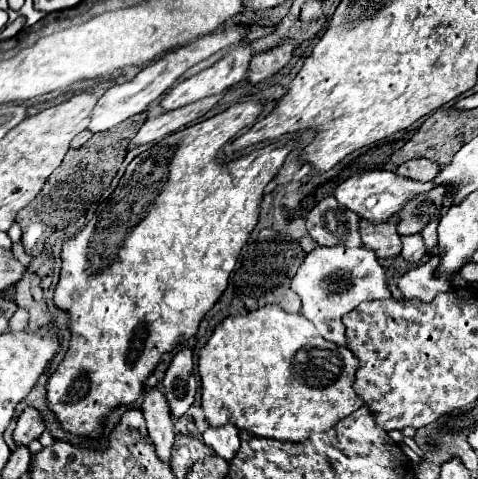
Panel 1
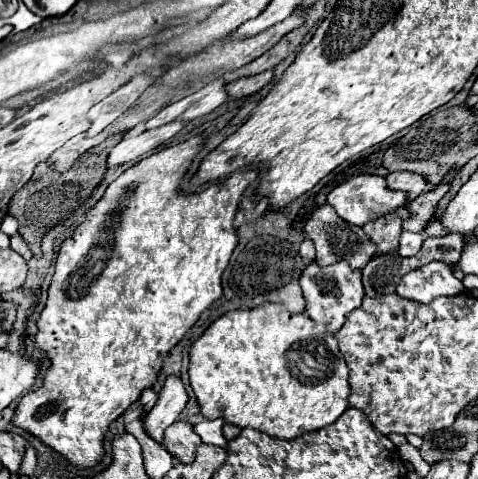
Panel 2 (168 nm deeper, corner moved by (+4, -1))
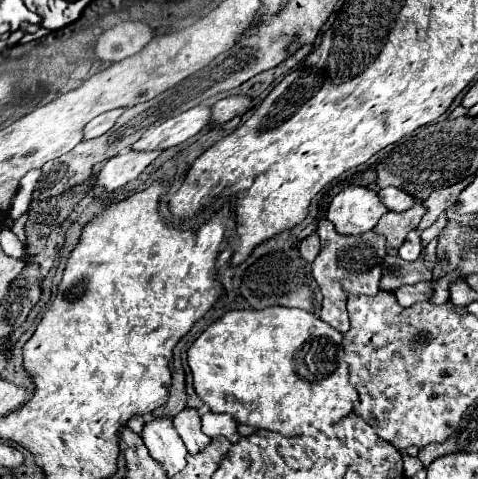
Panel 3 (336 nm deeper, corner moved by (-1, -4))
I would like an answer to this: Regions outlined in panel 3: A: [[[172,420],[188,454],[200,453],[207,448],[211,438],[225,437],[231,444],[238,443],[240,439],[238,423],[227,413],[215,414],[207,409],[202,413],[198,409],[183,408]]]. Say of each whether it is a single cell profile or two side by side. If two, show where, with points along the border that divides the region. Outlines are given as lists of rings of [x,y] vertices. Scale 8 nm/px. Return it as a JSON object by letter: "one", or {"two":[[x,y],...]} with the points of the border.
{"A":{"two":[[201,412],[201,430],[210,438]]}}

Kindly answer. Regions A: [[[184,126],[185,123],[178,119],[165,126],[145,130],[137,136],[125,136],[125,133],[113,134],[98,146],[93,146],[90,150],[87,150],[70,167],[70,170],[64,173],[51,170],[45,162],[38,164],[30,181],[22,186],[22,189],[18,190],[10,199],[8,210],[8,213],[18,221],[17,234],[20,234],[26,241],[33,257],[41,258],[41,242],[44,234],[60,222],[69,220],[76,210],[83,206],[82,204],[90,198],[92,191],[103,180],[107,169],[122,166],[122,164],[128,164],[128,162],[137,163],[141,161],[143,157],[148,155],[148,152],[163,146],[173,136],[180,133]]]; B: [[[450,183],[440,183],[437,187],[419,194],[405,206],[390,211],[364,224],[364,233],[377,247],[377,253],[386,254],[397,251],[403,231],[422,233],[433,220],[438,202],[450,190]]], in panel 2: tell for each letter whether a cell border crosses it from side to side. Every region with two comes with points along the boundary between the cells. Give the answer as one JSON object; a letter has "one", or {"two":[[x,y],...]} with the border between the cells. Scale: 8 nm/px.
{"A":{"two":[[124,135],[107,154],[105,158],[107,168]]},"B":{"two":[[404,207],[408,210],[409,215],[402,223],[403,230]]}}

